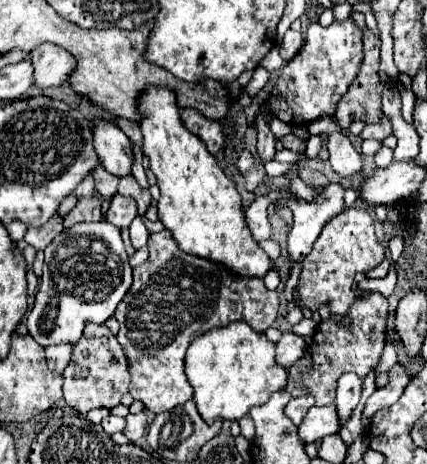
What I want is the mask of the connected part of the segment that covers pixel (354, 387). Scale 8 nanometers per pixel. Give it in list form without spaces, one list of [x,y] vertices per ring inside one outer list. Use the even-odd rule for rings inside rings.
[[[346,373],[340,377],[338,381],[338,395],[336,395],[336,411],[338,411],[338,419],[340,419],[340,427],[344,427],[344,423],[350,419],[352,411],[356,409],[358,401],[362,395],[362,379],[354,377],[354,373]]]

